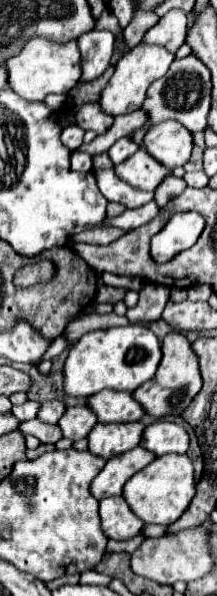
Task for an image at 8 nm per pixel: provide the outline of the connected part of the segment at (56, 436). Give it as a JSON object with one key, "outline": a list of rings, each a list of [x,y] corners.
{"outline":[[[32,419],[32,421],[20,423],[20,431],[24,435],[38,437],[42,443],[58,443],[62,439],[62,433],[60,433],[58,425],[48,425],[48,423],[40,421],[40,419]]]}

